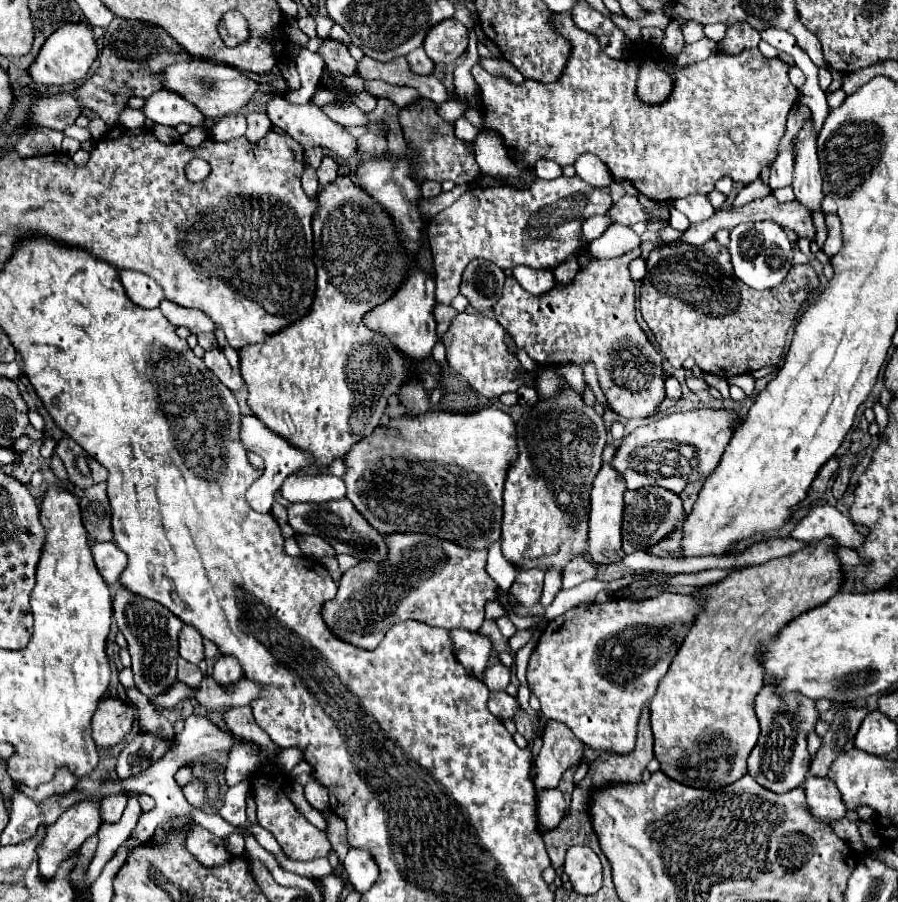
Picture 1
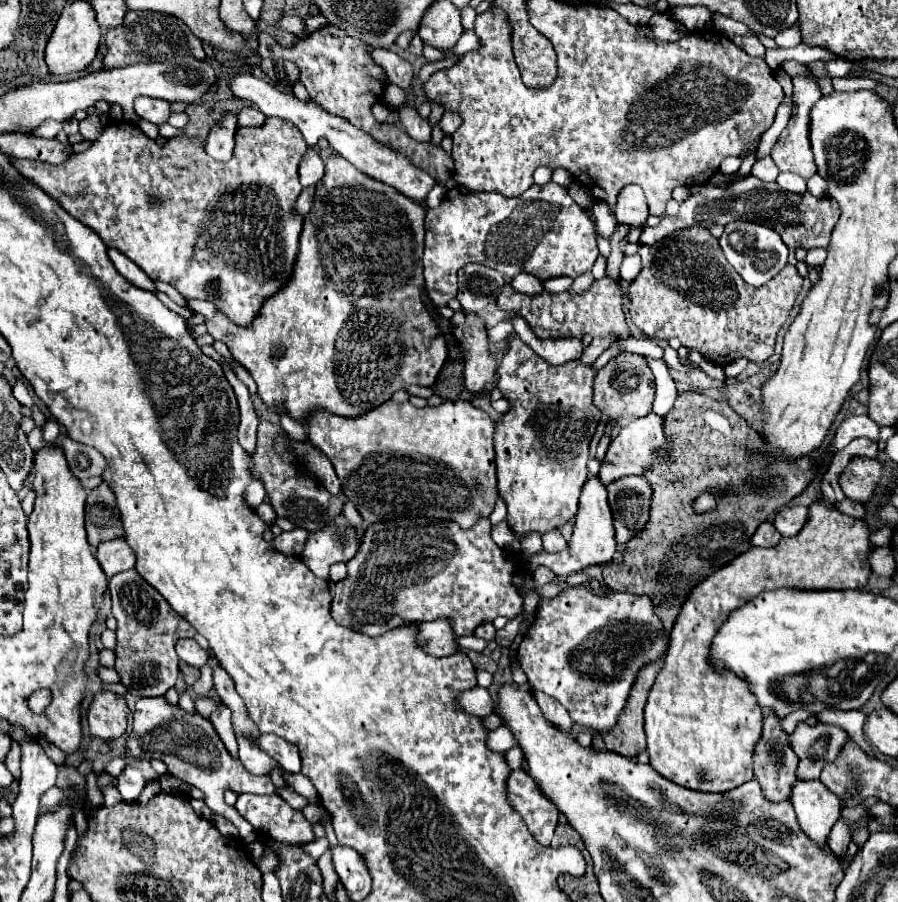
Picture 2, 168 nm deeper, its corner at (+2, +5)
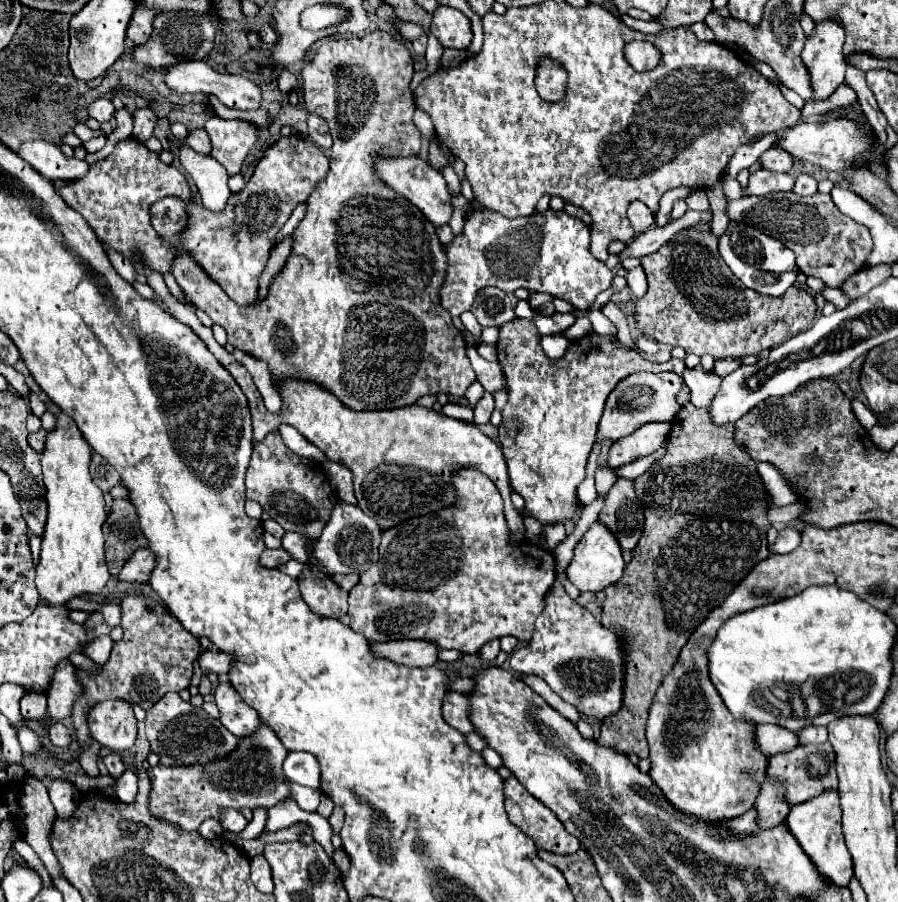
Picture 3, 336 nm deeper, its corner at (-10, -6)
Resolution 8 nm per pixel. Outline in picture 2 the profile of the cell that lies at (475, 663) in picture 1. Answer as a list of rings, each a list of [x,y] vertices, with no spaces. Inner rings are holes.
[[[438,619],[430,623],[418,623],[420,629],[420,643],[424,645],[424,651],[434,657],[448,657],[460,651],[456,643],[456,633],[452,629],[452,623],[448,619]]]

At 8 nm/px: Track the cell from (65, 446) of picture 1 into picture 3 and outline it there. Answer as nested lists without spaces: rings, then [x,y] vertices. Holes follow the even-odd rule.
[[[92,454],[92,464],[90,464],[90,474],[96,486],[102,492],[108,492],[112,486],[120,484],[120,474],[114,470],[112,464],[108,464],[100,454]]]

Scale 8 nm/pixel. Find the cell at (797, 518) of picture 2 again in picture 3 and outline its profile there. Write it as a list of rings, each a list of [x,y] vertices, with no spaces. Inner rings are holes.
[[[784,528],[778,534],[778,540],[770,546],[772,554],[788,554],[800,544],[800,532],[794,528]]]

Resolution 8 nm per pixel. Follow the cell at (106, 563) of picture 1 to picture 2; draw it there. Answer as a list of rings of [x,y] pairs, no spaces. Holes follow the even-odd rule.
[[[112,539],[112,541],[100,543],[96,549],[96,559],[102,571],[106,573],[106,577],[112,577],[120,571],[134,569],[134,563],[136,563],[134,551],[124,539]]]

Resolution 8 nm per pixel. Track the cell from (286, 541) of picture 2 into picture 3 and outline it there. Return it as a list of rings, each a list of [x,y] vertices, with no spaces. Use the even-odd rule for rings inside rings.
[[[278,548],[278,550],[264,550],[264,552],[260,554],[260,558],[258,558],[258,564],[264,566],[264,568],[276,568],[278,564],[282,564],[282,562],[286,562],[286,560],[290,560],[288,554]]]

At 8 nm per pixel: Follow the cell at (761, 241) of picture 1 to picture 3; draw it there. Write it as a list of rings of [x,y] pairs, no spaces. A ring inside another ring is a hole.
[[[728,222],[724,234],[718,238],[718,252],[724,258],[724,262],[730,266],[734,276],[740,278],[740,282],[746,288],[758,294],[782,296],[796,282],[798,268],[796,268],[792,250],[754,228],[746,228],[744,232],[742,222]]]

